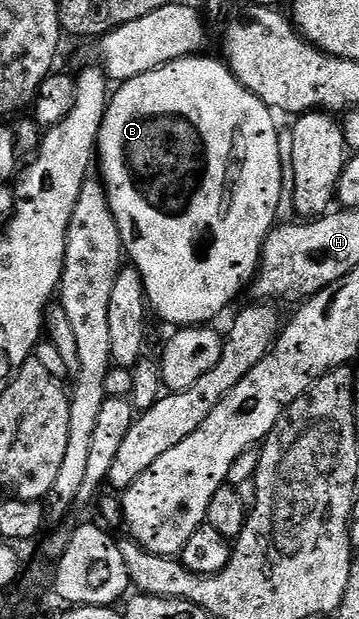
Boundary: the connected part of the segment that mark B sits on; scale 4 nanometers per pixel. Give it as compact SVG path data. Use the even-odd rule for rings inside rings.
M192 55L174 61L171 65L163 65L159 69L149 71L137 79L129 79L118 86L119 89L110 94L105 111L105 119L99 131L97 148L97 169L101 174L103 186L107 188L109 207L113 211L113 219L117 223L117 231L121 235L124 254L130 264L138 271L143 280L143 291L148 306L171 327L203 327L214 317L219 317L239 297L243 288L252 284L255 271L259 268L259 256L263 244L277 224L275 216L279 213L279 204L285 201L285 174L281 167L281 151L279 150L280 126L275 125L276 114L267 108L261 99L257 99L231 73L218 56Z

